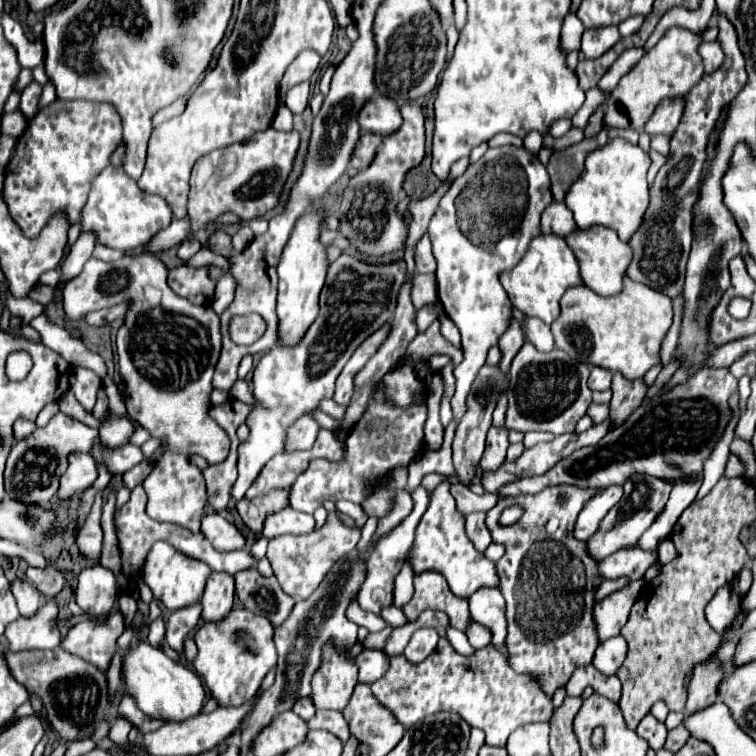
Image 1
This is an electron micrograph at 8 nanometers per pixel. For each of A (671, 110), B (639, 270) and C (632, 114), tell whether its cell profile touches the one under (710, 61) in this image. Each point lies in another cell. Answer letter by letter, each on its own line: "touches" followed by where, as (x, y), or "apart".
A: apart
B: touches (722, 61)
C: touches (700, 57)

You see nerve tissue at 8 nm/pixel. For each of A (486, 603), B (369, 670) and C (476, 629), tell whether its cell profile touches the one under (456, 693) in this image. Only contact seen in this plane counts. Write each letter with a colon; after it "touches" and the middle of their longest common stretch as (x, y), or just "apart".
A: touches (497, 647)
B: touches (385, 674)
C: touches (483, 646)

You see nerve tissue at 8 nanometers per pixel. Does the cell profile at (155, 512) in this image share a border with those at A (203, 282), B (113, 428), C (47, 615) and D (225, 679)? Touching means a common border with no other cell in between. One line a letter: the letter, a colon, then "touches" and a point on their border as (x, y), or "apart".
A: touches (180, 295)
B: touches (131, 420)
C: apart
D: apart

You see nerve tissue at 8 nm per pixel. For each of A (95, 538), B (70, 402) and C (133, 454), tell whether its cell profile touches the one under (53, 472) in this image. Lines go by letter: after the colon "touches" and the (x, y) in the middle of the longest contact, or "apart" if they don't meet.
A: apart
B: touches (78, 420)
C: touches (92, 444)

